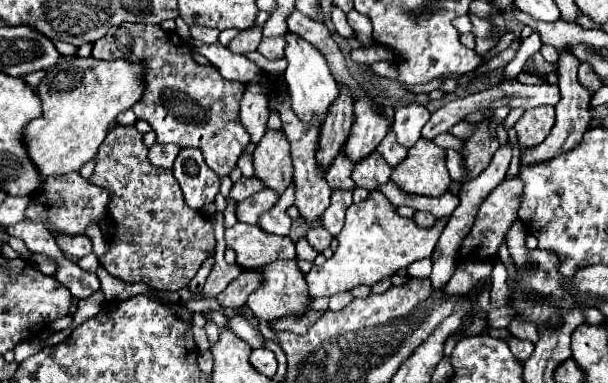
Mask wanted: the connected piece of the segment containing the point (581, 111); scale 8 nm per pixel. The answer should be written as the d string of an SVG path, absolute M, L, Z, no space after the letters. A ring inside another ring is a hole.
M563 49L559 53L559 61L557 61L557 77L559 77L557 87L561 91L561 99L555 105L557 121L555 121L551 133L547 135L547 139L541 145L537 145L535 149L527 149L527 159L523 159L523 163L539 163L543 159L551 159L555 155L571 151L573 147L579 145L579 139L583 139L583 133L589 129L589 121L591 121L591 107L589 107L591 91L579 83L577 67L579 67L579 59L575 59L575 55L569 49Z

